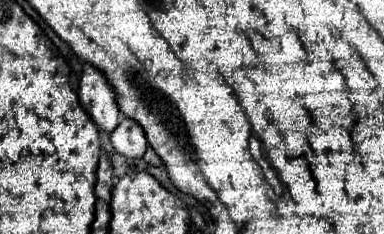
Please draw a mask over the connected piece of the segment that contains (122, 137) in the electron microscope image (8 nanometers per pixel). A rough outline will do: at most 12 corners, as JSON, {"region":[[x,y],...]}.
{"region":[[122,119],[110,141],[130,159],[142,157],[148,147],[142,127]]}

